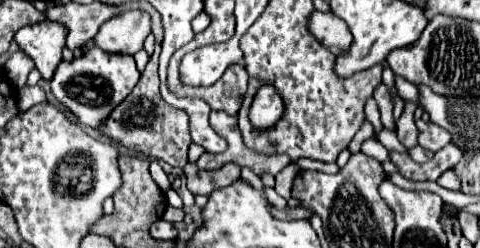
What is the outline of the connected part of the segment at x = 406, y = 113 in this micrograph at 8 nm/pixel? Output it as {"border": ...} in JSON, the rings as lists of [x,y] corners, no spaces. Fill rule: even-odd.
{"border":[[[407,100],[405,108],[403,108],[403,114],[397,120],[397,138],[407,150],[417,144],[417,126],[415,126],[415,120],[413,120],[415,108],[417,108],[417,104]]]}

